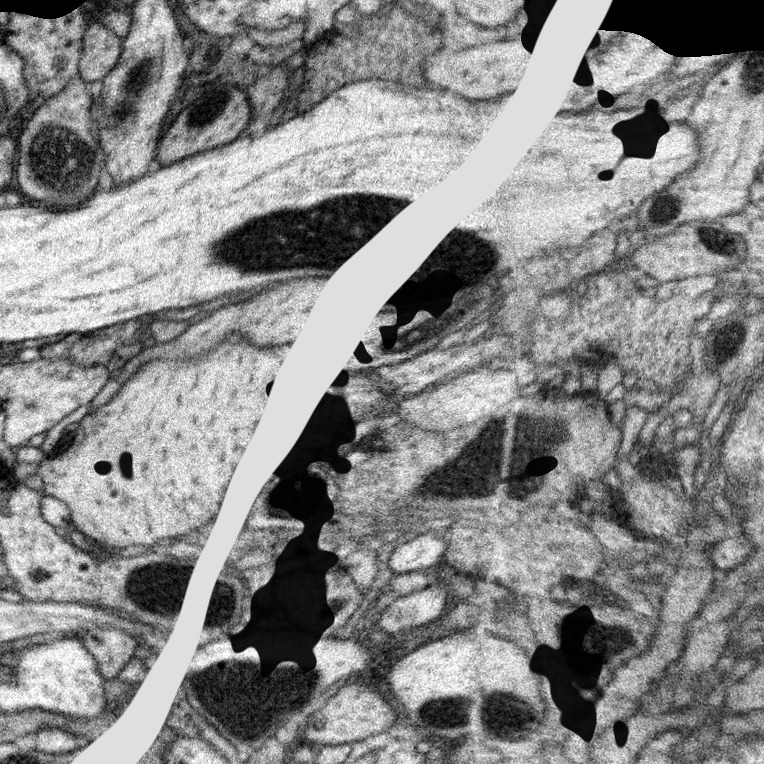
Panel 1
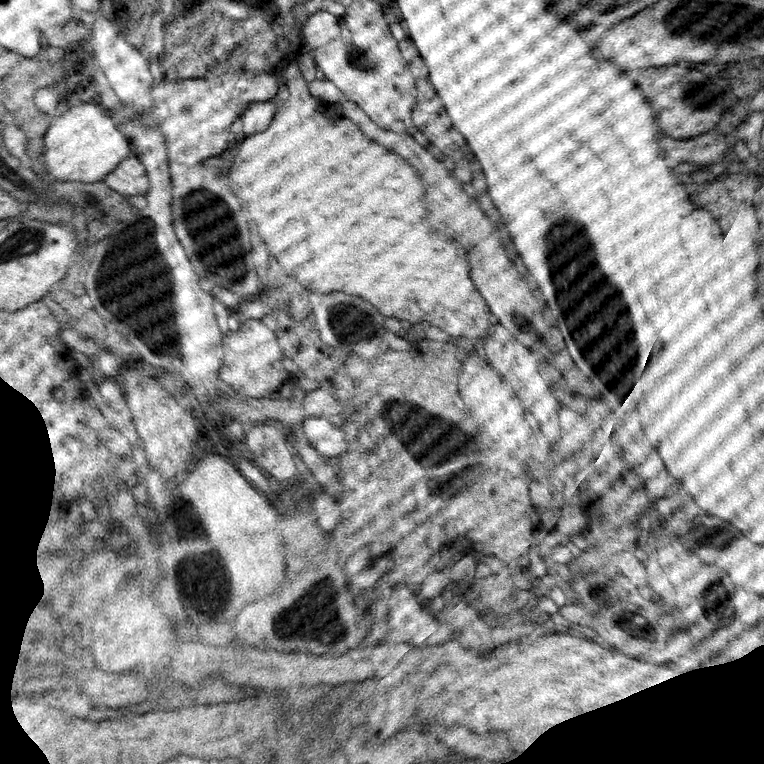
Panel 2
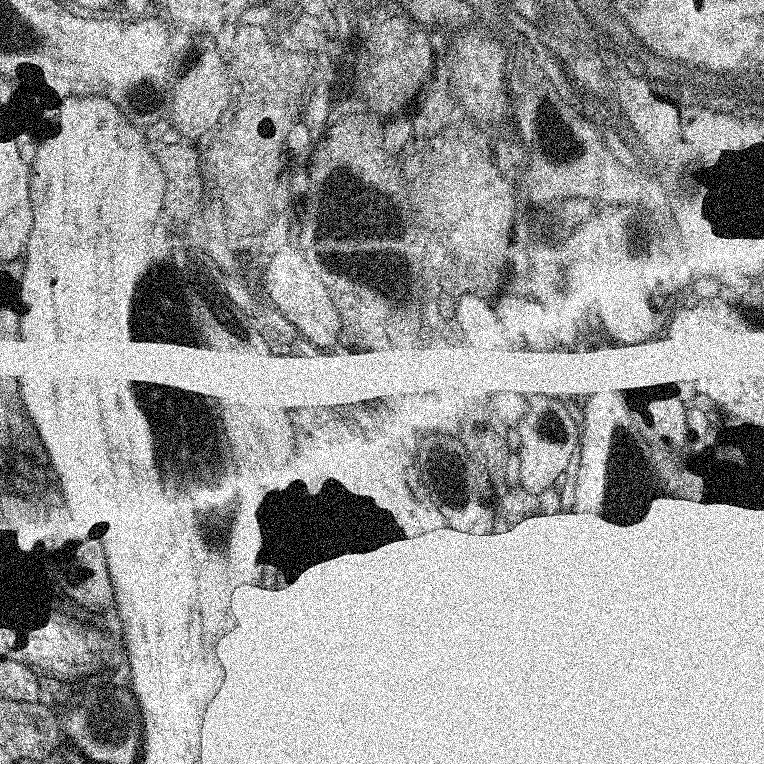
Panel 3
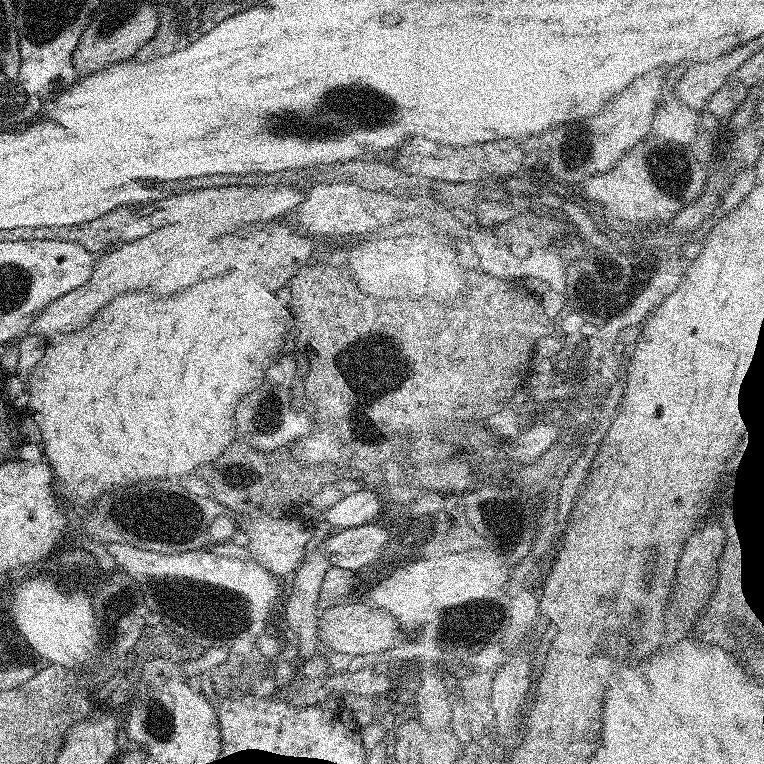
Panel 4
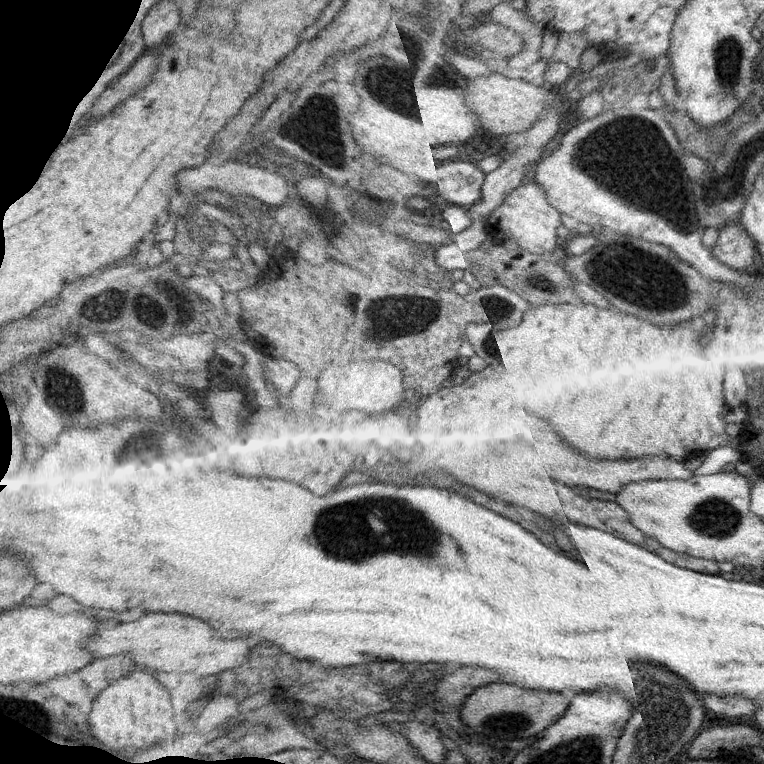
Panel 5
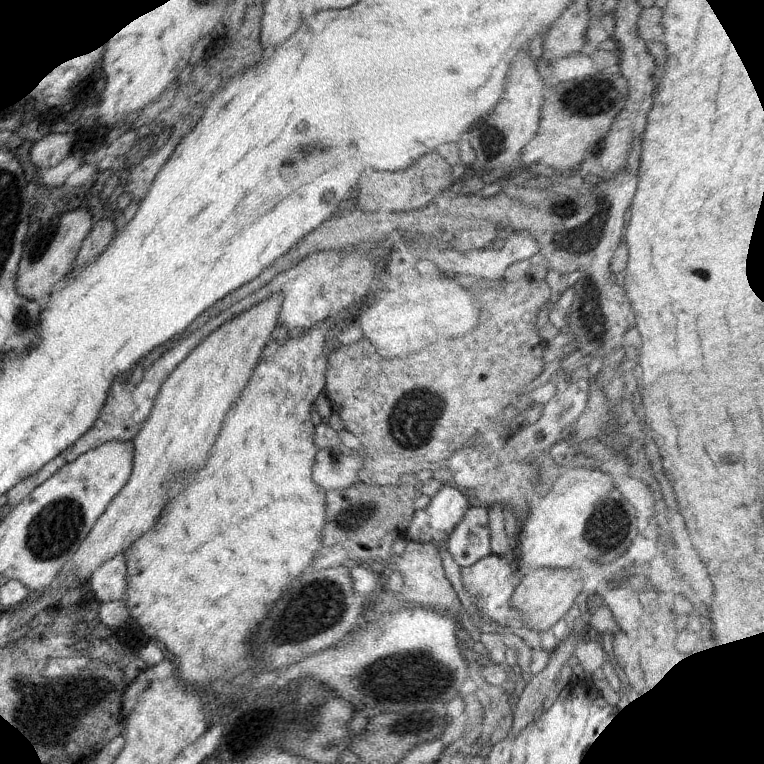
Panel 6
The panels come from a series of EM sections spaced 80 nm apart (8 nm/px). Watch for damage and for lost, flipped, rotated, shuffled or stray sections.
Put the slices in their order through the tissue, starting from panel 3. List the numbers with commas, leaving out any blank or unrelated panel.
3, 1, 2, 5, 4, 6

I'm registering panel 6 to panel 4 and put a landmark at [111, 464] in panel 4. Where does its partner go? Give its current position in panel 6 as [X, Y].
[231, 606]

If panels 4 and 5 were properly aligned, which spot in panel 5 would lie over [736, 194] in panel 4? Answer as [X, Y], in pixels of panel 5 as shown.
[0, 337]

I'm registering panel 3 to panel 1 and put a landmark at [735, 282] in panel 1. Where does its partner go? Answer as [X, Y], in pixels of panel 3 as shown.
[236, 25]

